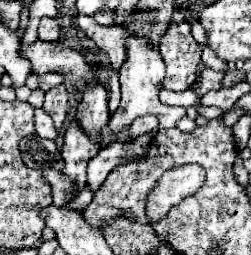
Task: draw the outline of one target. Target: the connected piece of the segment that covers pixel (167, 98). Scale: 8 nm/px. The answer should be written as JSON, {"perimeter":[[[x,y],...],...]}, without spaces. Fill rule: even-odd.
{"perimeter":[[[163,88],[159,98],[165,106],[181,106],[181,108],[199,108],[201,106],[201,98],[191,88],[183,90],[183,92],[171,92],[171,90]]]}

